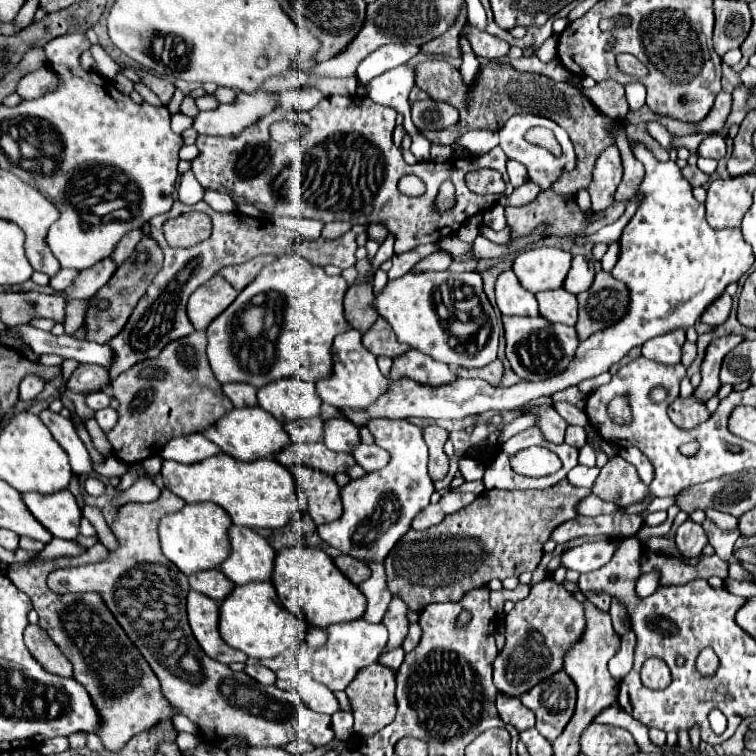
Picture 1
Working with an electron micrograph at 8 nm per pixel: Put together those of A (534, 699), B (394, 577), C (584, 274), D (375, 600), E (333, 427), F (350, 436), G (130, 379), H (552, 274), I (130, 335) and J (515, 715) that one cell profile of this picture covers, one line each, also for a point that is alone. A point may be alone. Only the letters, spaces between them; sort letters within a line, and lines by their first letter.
A
B
C
D
E F
G
H
I
J

